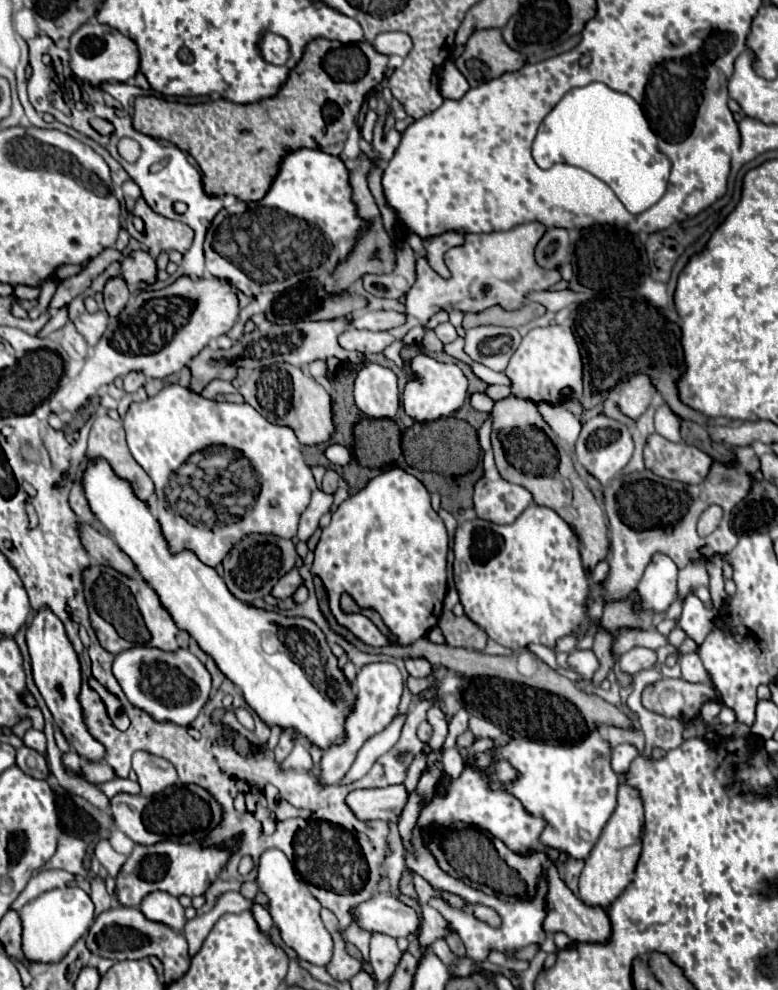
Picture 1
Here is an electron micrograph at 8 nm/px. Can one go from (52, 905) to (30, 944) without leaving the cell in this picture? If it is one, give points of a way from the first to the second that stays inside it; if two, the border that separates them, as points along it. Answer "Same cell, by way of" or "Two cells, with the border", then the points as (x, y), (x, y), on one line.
Same cell, by way of (46, 925)

